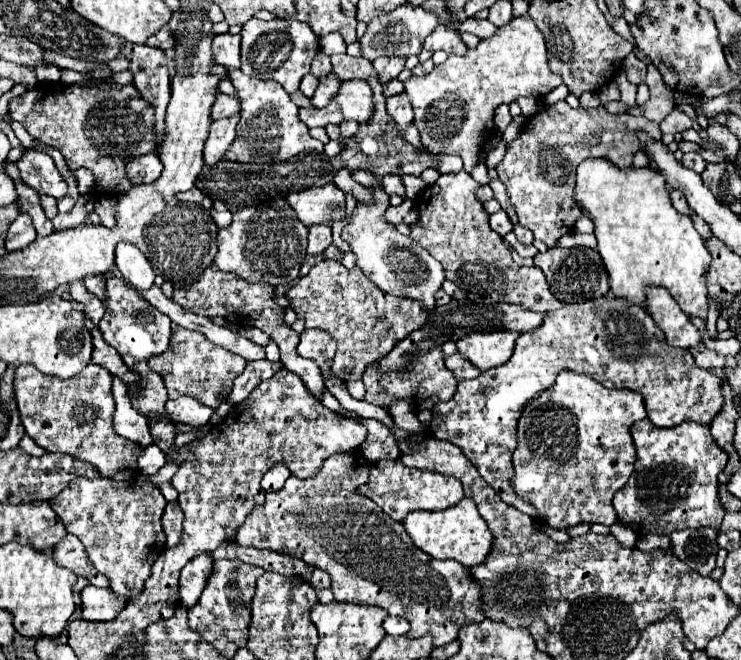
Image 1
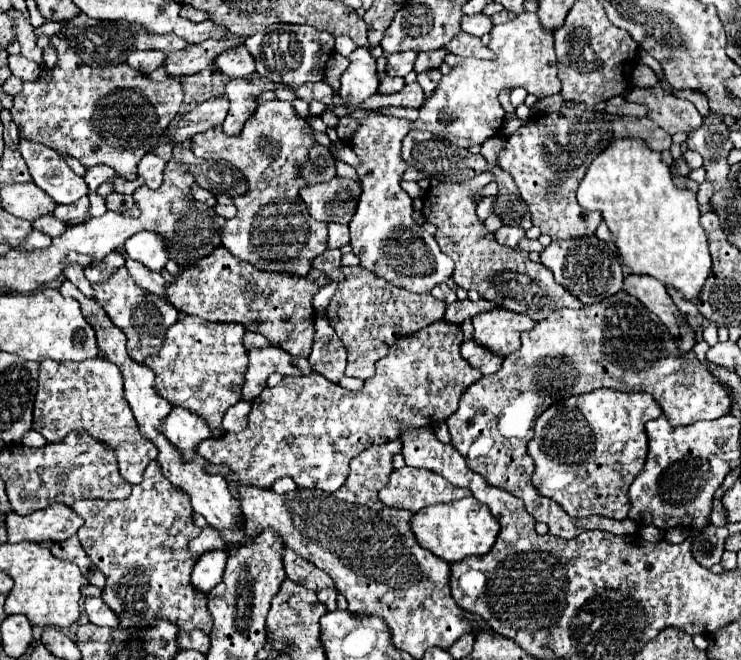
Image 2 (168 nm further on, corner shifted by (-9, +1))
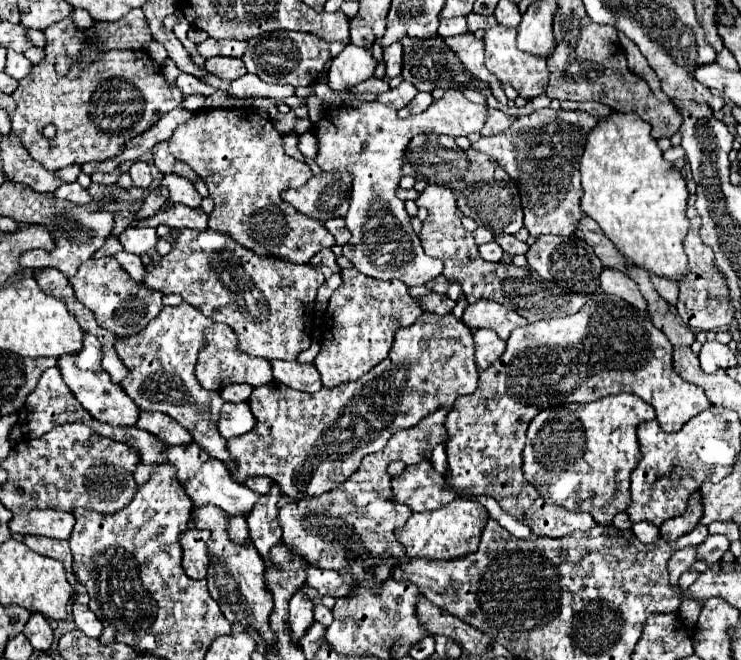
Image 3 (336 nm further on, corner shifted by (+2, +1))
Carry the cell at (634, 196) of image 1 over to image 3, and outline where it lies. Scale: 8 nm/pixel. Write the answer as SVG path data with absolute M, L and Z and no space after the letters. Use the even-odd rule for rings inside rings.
M633 112L599 118L581 158L581 186L581 210L599 224L627 260L671 280L685 276L683 240L689 230L685 216L689 192L681 172L663 158L645 120Z

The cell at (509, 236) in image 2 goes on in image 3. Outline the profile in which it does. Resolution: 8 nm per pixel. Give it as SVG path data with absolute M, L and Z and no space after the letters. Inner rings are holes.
M491 240L491 242L483 244L483 246L479 246L479 254L481 254L481 258L483 258L483 260L499 262L499 260L501 260L501 256L503 256L503 250L501 250L501 246L499 246L499 244L495 244L495 242Z

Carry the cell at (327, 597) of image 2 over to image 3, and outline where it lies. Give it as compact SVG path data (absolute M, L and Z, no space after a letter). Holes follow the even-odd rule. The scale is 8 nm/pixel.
M317 604L317 606L315 606L315 620L317 620L319 624L323 624L323 626L329 626L329 624L333 622L333 614L331 614L331 610L325 608L323 604Z

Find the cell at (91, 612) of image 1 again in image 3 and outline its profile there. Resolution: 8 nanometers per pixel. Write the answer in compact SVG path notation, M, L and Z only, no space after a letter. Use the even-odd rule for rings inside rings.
M75 602L73 604L73 618L75 618L75 626L77 630L81 630L83 634L87 634L89 638L99 638L103 632L101 622L97 620L97 616L83 604Z

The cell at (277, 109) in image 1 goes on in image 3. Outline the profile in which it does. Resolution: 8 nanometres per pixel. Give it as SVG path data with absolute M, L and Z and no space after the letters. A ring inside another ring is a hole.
M203 108L197 112L197 118L189 118L177 126L171 138L171 154L189 164L209 188L209 196L215 200L213 214L209 214L209 228L229 234L233 240L245 248L263 254L279 256L289 262L307 264L325 246L335 246L333 236L325 230L323 222L309 218L297 212L291 204L281 200L281 192L291 186L303 186L313 174L305 162L299 162L285 154L281 144L281 134L273 128L271 120L261 118L253 110L229 110L229 108Z

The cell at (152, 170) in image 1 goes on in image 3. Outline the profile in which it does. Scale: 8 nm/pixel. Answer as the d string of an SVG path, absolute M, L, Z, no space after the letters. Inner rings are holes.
M133 162L131 168L129 168L129 176L133 178L133 184L139 186L139 188L149 188L153 178L151 178L151 170L149 170L149 164L147 162Z

